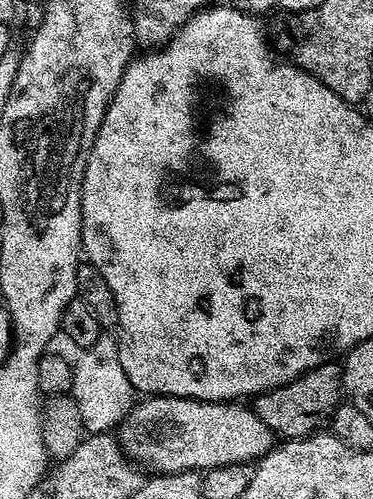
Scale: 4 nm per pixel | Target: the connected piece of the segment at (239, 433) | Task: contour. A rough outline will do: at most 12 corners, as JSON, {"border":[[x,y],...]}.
{"border":[[143,397],[116,439],[151,471],[253,463],[276,445],[241,401]]}

